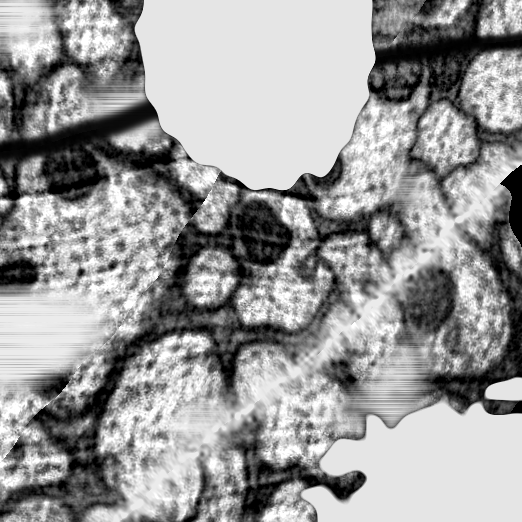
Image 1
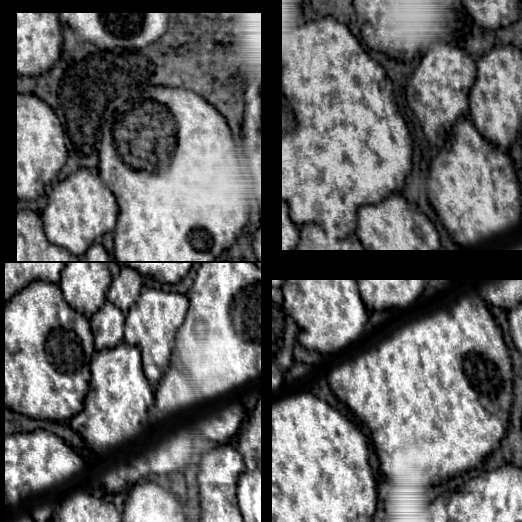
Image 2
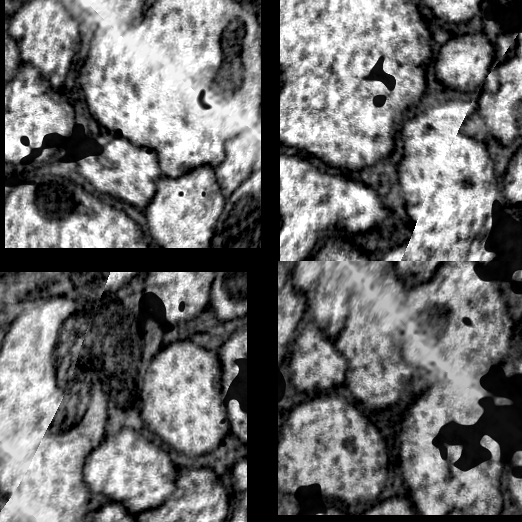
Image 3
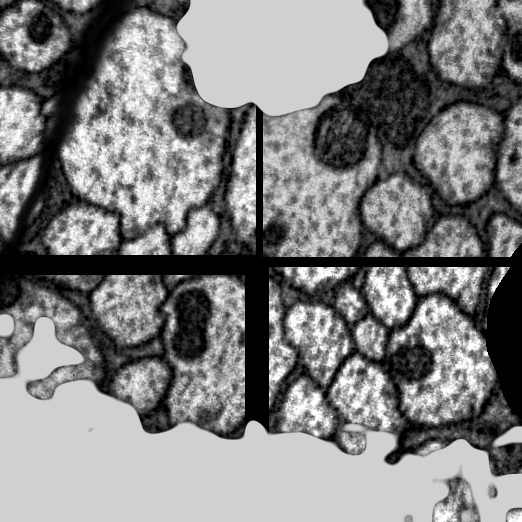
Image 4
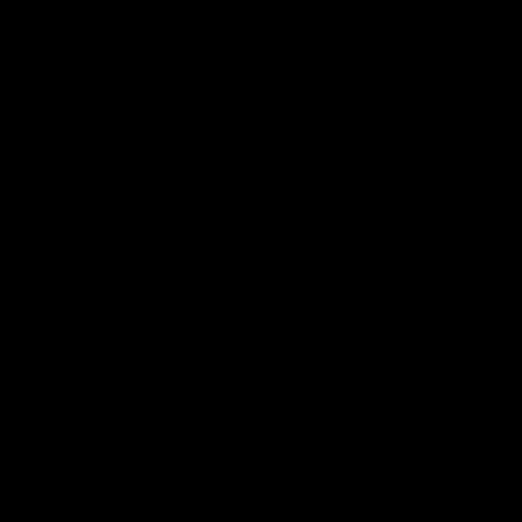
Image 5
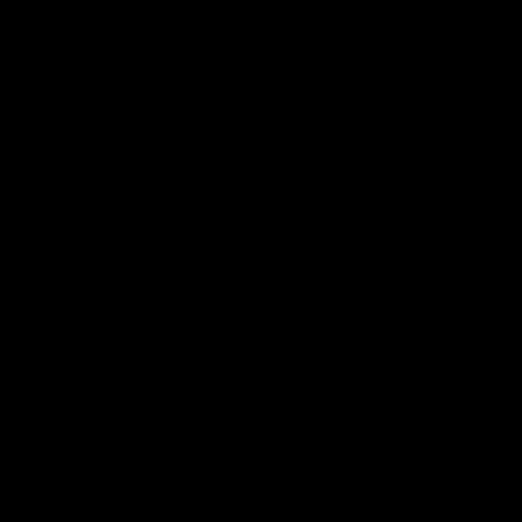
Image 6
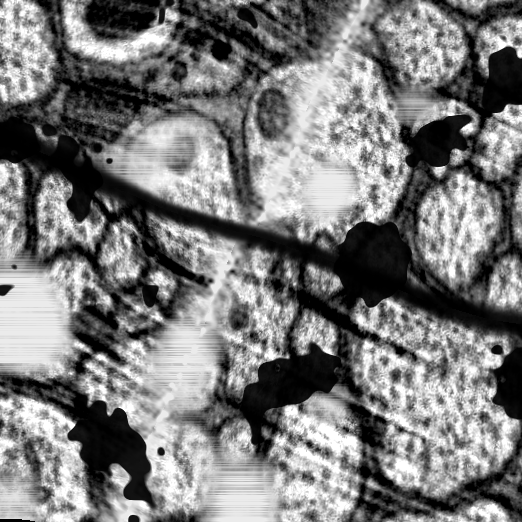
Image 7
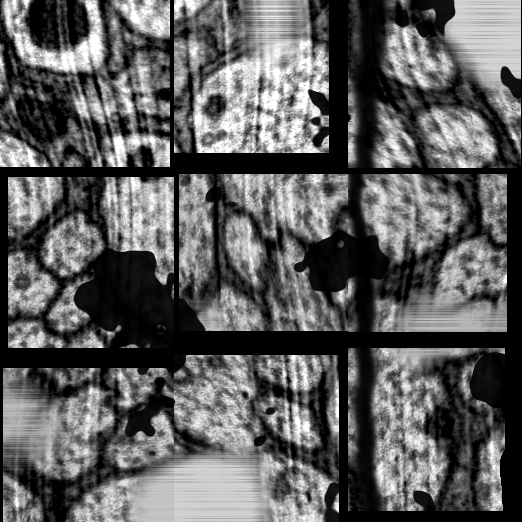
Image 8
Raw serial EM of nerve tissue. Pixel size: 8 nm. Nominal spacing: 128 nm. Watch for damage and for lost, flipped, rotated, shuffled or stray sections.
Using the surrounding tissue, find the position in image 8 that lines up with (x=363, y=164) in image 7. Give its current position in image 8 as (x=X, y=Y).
(x=304, y=140)

